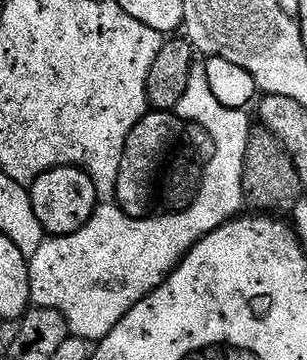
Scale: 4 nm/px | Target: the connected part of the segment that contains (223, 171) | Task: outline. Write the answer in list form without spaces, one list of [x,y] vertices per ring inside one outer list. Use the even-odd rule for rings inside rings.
[[[194,62],[187,93],[183,94],[175,111],[180,118],[182,115],[185,121],[203,125],[203,129],[207,129],[209,134],[208,142],[213,143],[213,156],[210,157],[209,164],[206,162],[203,167],[199,197],[195,197],[191,206],[185,211],[164,213],[165,215],[149,219],[150,217],[128,215],[116,205],[101,205],[89,218],[87,225],[83,225],[83,229],[70,235],[46,237],[35,255],[28,258],[32,302],[46,312],[58,311],[59,314],[65,315],[64,326],[74,339],[105,339],[107,333],[111,333],[111,329],[115,329],[115,325],[119,325],[119,321],[123,321],[123,317],[131,313],[136,303],[143,301],[143,297],[147,297],[156,287],[161,286],[164,279],[178,267],[195,244],[203,241],[207,233],[238,218],[246,206],[243,193],[243,161],[247,157],[251,122],[249,123],[244,110],[231,109],[221,104],[219,97],[211,93],[211,85],[207,85],[204,62]]]

